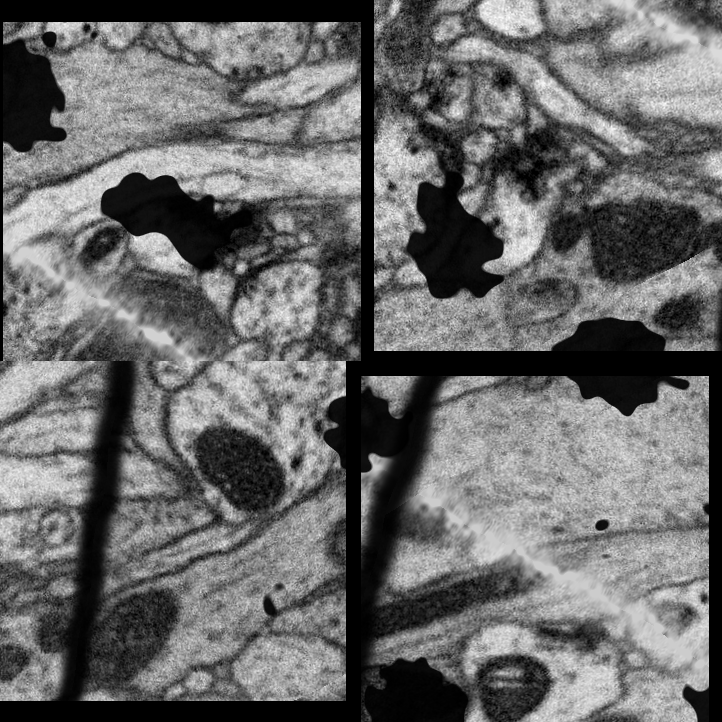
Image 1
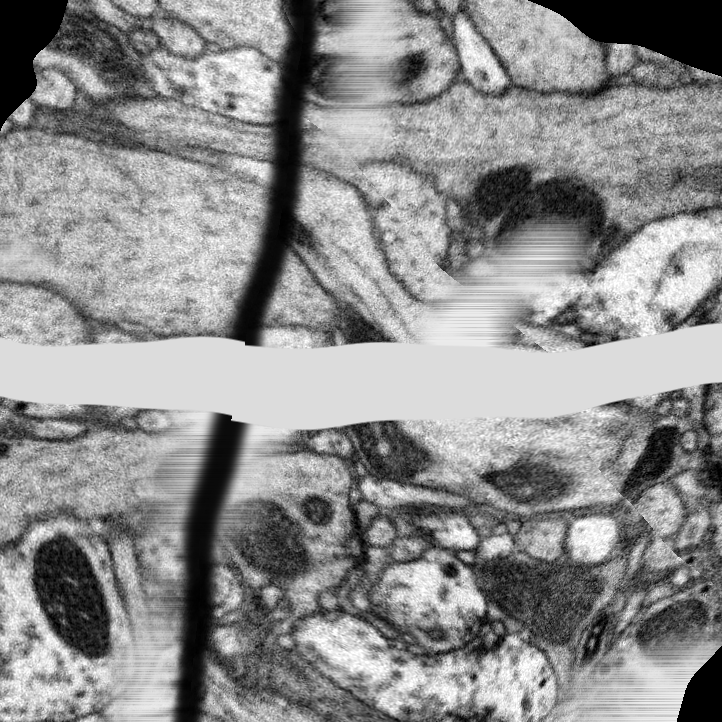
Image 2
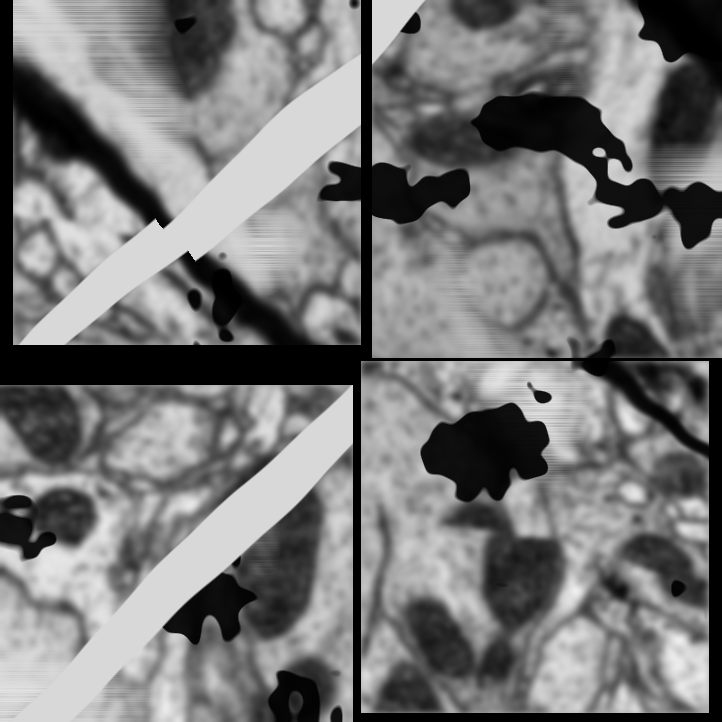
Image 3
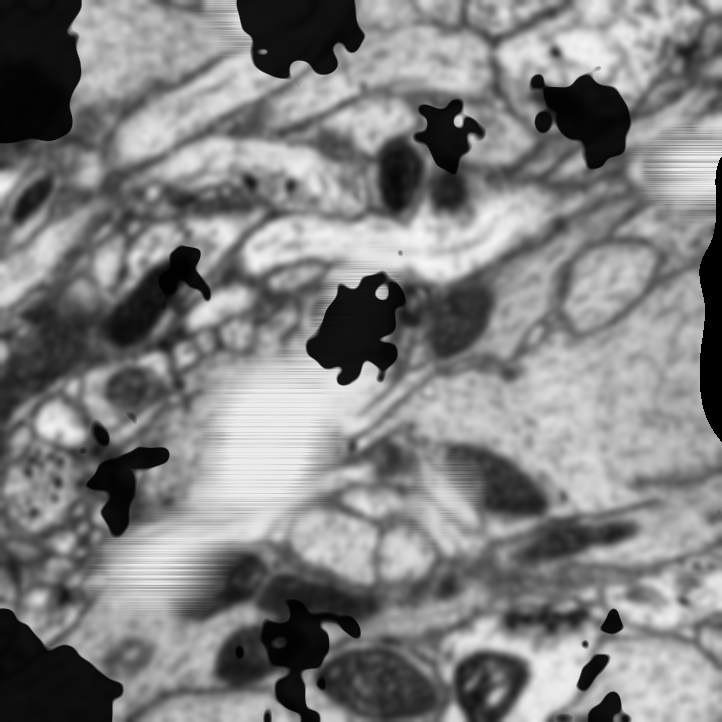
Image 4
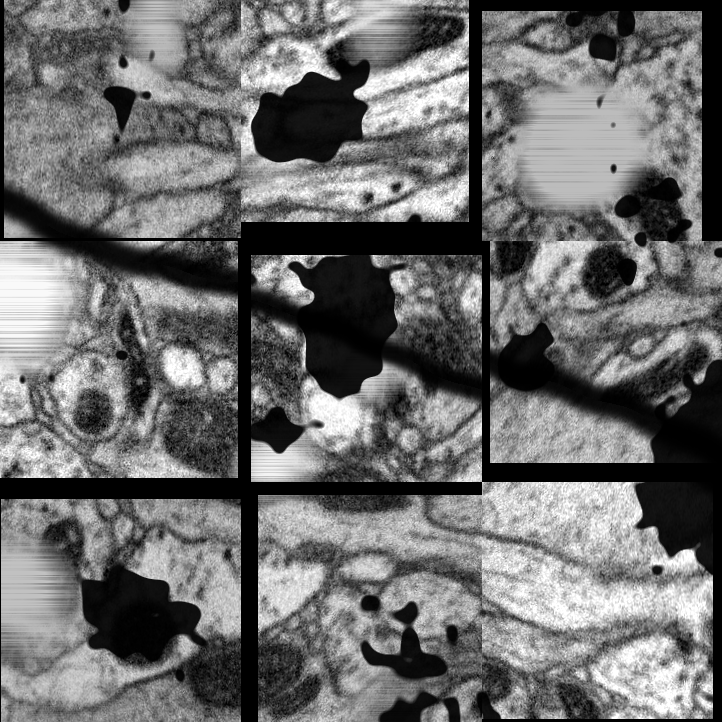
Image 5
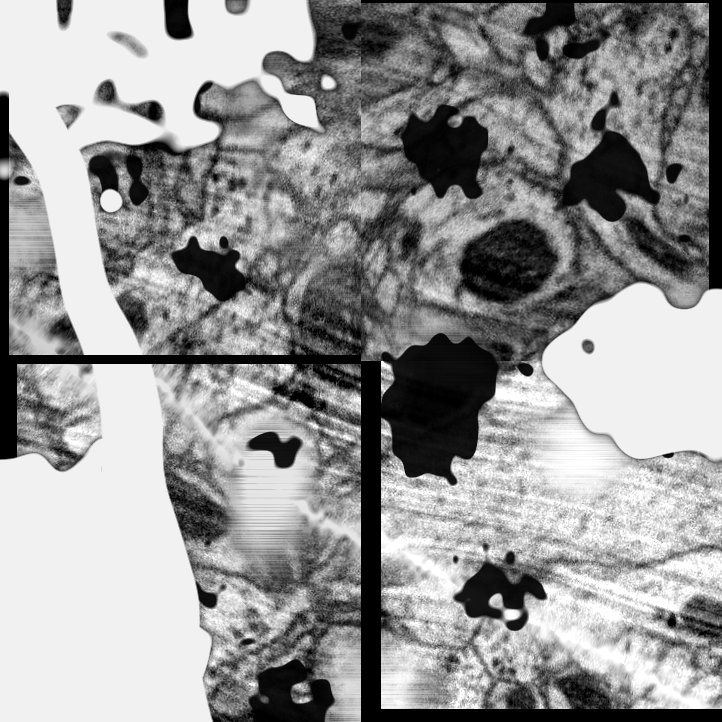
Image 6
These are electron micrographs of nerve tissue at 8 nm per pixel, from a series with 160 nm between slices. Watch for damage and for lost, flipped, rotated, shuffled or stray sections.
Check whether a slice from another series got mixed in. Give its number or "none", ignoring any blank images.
none

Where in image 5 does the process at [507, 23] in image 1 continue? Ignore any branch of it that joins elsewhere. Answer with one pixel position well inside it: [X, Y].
[183, 367]

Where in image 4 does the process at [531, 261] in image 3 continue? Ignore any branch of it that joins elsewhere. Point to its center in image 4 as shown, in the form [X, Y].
[607, 280]

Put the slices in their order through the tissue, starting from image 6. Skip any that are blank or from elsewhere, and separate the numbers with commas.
6, 5, 2, 1, 4, 3

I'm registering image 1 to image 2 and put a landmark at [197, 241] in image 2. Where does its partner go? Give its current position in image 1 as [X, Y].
[627, 455]

